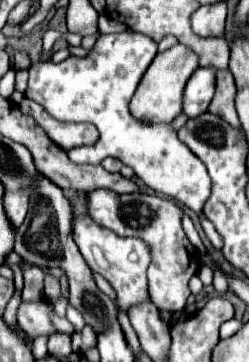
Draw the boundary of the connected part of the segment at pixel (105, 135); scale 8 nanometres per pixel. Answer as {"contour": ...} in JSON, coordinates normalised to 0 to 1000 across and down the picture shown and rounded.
{"contour":[[[631,124],[622,141],[357,141],[341,157],[277,152],[245,174],[133,174],[116,185],[116,240],[100,262],[237,334],[365,334],[398,356],[406,378],[382,401],[293,406],[269,423],[293,450],[390,456],[430,428],[462,434],[526,461],[542,489],[558,489],[598,522],[807,588],[847,528],[847,494],[807,439],[711,384],[687,345],[558,340],[526,323],[510,296],[622,152]]]}

